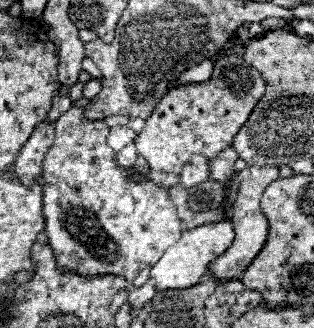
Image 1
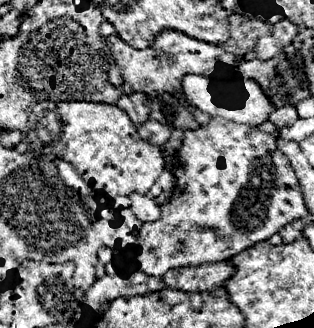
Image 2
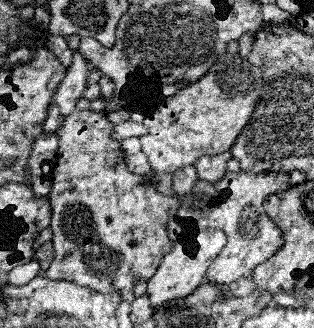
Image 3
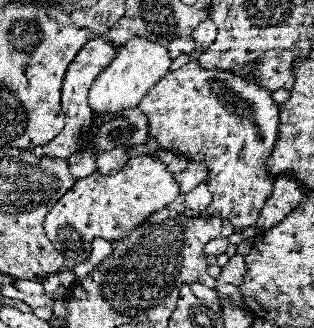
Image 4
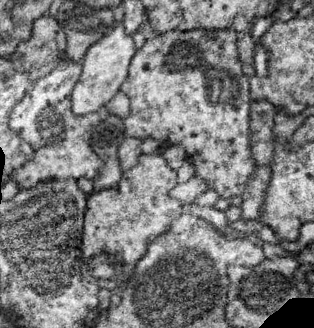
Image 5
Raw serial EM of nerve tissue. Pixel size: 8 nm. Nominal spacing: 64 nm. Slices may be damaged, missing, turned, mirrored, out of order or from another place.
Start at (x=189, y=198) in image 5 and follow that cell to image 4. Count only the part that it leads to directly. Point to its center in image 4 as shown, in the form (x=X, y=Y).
(x=198, y=197)

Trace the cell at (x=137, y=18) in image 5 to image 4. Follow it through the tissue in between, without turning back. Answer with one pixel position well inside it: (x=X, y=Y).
(x=181, y=44)

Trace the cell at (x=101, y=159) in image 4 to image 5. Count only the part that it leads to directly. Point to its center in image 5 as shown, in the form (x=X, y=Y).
(x=129, y=151)

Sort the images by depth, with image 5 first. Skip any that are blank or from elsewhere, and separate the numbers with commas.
5, 3, 2, 1, 4

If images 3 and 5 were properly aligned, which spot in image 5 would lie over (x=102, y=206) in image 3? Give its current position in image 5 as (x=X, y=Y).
(x=198, y=107)

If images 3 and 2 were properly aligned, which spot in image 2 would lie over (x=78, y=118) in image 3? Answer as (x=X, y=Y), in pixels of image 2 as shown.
(x=146, y=258)

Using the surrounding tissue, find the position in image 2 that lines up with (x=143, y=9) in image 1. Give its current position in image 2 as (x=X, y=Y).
(x=24, y=243)

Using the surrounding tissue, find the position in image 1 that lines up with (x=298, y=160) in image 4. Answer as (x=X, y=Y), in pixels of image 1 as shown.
(x=20, y=183)

